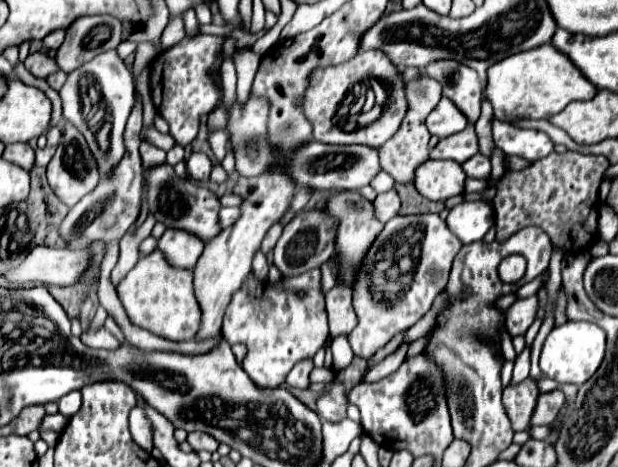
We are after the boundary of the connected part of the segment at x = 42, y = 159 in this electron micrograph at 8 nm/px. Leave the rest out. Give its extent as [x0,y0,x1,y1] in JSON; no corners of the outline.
[35,136,59,166]

